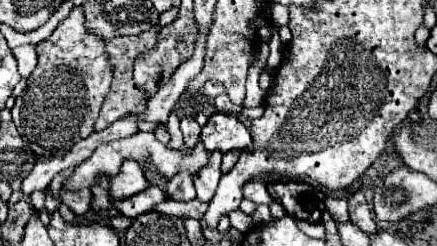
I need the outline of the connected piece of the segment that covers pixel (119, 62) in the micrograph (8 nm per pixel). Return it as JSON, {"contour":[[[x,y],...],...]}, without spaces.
{"contour":[[[155,26],[155,28],[147,30],[147,32],[141,32],[137,36],[117,36],[117,38],[107,42],[107,56],[109,56],[109,66],[111,66],[111,72],[113,72],[113,80],[111,80],[111,90],[105,96],[99,118],[95,122],[95,130],[103,130],[103,128],[107,128],[109,124],[113,124],[115,120],[119,120],[119,118],[123,118],[127,114],[143,114],[145,112],[147,94],[143,92],[143,88],[135,86],[133,62],[143,52],[149,52],[151,48],[155,48],[157,38],[159,38],[159,26]]]}

